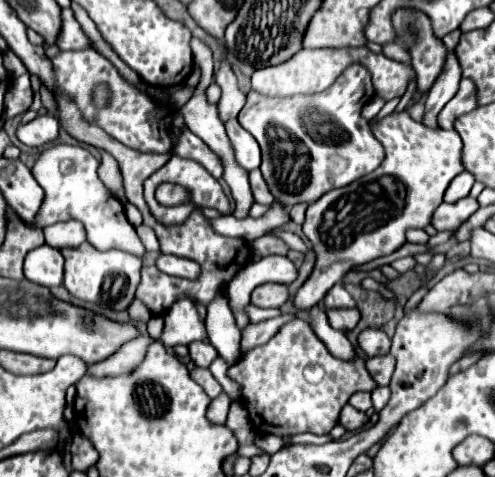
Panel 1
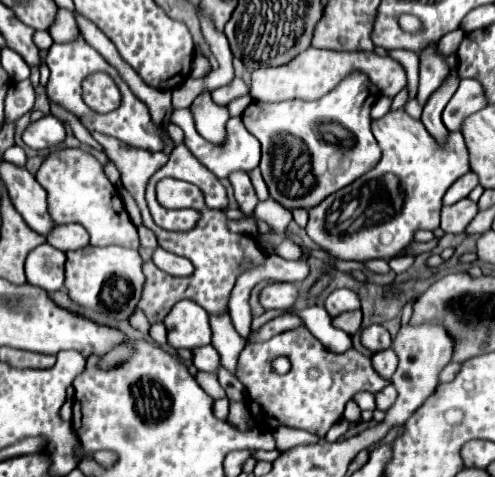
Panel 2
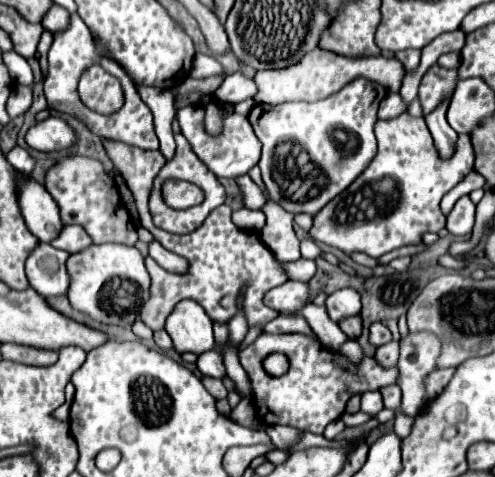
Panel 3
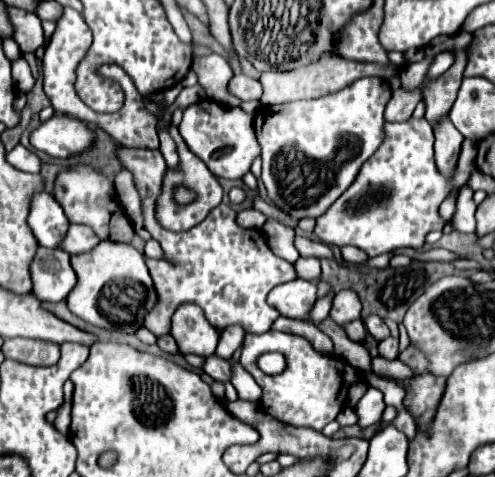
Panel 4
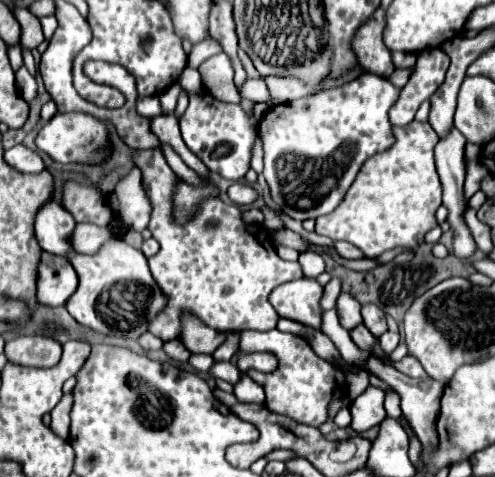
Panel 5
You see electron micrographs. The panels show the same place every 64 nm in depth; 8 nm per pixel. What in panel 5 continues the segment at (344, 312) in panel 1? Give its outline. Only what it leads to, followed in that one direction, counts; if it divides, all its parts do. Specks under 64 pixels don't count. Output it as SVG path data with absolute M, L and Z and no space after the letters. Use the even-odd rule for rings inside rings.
M360 324L360 326L356 326L352 332L350 332L350 336L352 336L352 340L354 340L354 344L360 348L360 350L366 350L366 352L372 352L372 348L376 346L376 336L372 336L370 332L368 332L368 328L364 326L364 324Z

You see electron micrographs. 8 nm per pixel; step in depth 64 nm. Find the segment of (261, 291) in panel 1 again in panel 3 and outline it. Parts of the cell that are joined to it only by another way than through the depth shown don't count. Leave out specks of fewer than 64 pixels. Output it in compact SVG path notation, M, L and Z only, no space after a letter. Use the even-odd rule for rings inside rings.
M288 280L266 292L264 304L280 314L298 314L310 302L310 286L306 282Z

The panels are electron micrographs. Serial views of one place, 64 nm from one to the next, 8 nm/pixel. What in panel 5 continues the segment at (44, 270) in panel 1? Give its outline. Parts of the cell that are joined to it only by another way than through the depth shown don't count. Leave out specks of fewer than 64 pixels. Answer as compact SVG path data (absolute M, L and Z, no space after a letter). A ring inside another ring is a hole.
M42 254L38 272L38 302L50 308L64 306L66 300L76 292L78 276L68 260Z

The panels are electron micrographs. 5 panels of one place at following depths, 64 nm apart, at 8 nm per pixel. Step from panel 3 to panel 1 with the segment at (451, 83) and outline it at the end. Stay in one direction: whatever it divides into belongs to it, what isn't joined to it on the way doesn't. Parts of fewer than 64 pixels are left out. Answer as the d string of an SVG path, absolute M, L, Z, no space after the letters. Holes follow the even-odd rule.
M396 10L392 14L392 22L396 34L412 56L412 68L418 78L418 90L422 96L426 96L438 80L440 72L444 70L448 52L442 40L432 36L430 20L424 16L424 12Z

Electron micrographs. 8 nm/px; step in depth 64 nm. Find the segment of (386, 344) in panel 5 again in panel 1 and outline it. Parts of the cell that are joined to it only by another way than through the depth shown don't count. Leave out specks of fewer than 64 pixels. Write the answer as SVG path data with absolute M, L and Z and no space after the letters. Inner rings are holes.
M384 354L384 356L374 356L374 358L366 358L368 364L368 372L372 372L372 378L380 384L380 386L388 386L392 372L396 368L396 360L392 354Z

